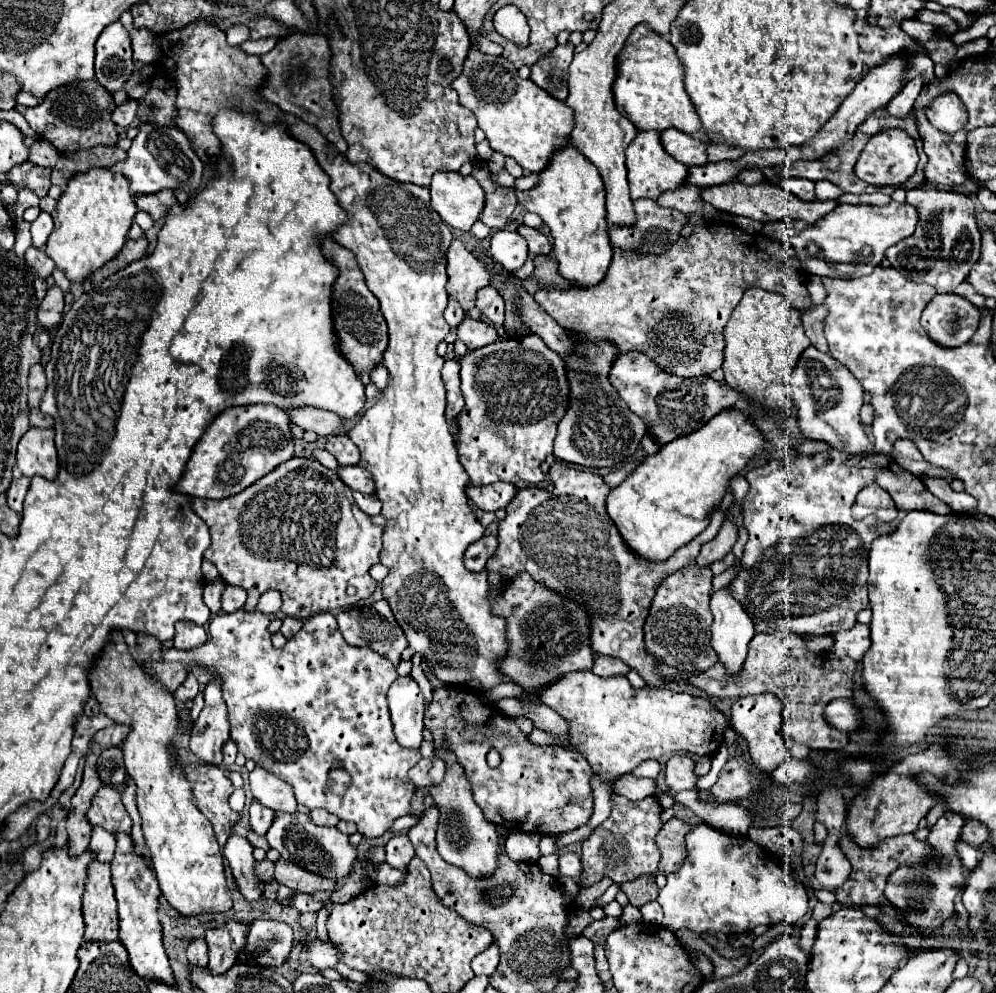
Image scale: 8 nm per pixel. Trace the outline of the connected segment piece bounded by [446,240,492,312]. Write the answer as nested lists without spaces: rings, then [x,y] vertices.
[[[452,240],[452,246],[446,254],[448,260],[448,294],[458,300],[464,312],[474,308],[476,292],[482,286],[490,286],[492,278],[484,264],[470,254],[460,240]]]

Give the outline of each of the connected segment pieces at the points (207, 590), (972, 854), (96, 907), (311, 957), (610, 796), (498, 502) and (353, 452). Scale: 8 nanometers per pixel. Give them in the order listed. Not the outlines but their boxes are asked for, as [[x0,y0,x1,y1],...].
[[204,578,224,614],[956,840,980,872],[82,860,118,942],[306,940,340,970],[588,774,616,830],[468,482,516,512],[324,434,360,466]]

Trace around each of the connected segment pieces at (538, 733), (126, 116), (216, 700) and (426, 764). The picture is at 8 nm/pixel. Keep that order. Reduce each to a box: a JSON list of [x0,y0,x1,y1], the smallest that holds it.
[[528,730,556,746],[112,100,138,128],[190,678,230,764],[410,758,432,788]]

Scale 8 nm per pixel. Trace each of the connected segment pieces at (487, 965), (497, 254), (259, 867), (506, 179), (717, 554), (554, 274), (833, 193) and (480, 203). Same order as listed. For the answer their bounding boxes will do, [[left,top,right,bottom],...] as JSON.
[[472,944,500,976],[490,230,528,272],[256,860,274,882],[491,170,515,188],[696,520,738,566],[532,256,570,290],[816,180,844,200],[430,172,484,232]]

